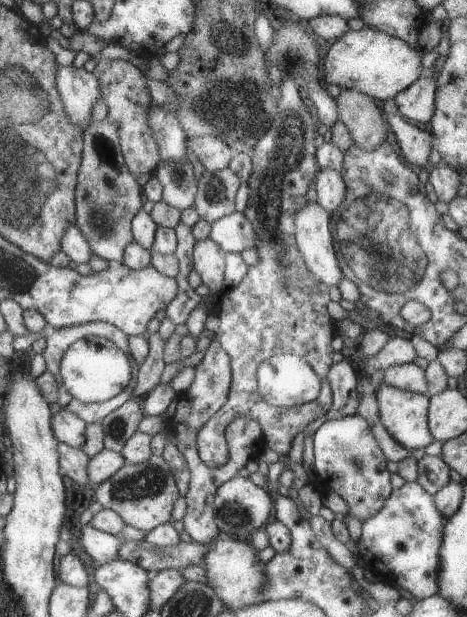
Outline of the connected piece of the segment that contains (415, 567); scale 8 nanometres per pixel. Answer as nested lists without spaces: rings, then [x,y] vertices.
[[[404,483],[398,489],[392,489],[382,508],[368,520],[361,522],[360,538],[355,540],[358,558],[364,568],[370,570],[382,583],[406,590],[418,600],[428,598],[436,593],[436,576],[440,568],[438,550],[442,544],[442,528],[447,519],[436,510],[433,495],[424,492],[418,483]]]

